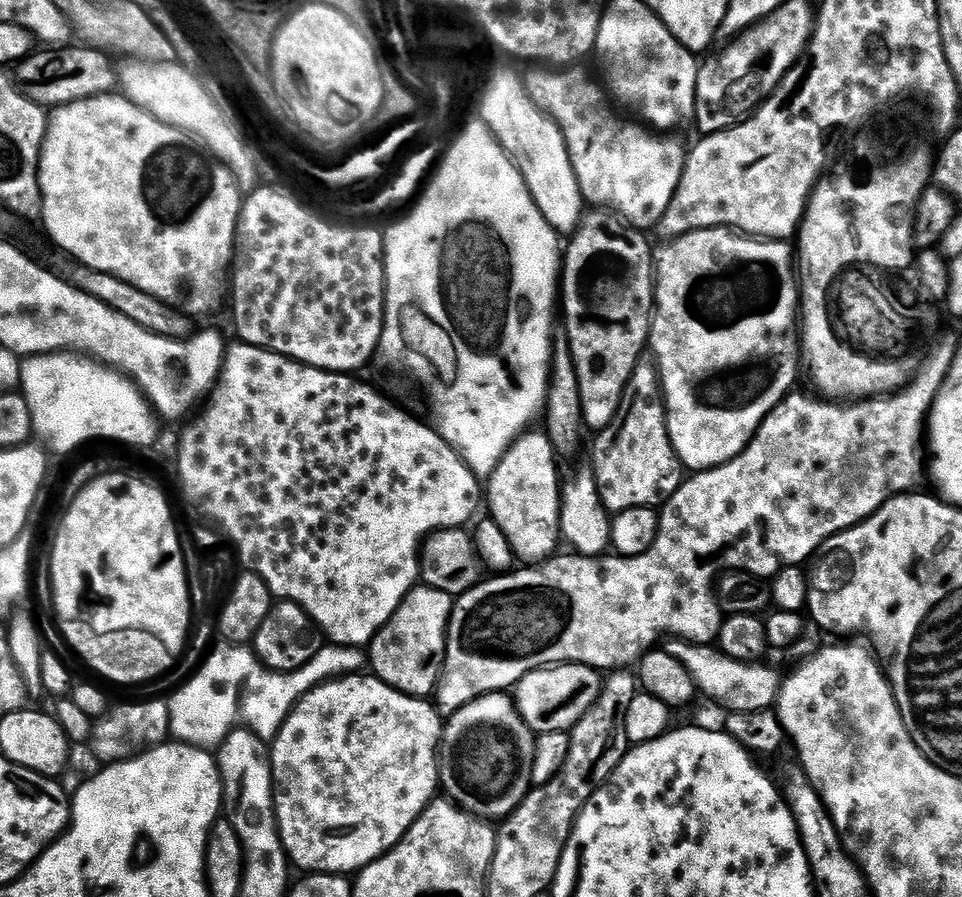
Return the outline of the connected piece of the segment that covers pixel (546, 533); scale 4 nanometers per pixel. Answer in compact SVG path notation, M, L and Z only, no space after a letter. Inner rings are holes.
M525 431L524 435L516 438L486 480L486 508L492 511L489 512L491 519L495 520L506 534L515 559L528 566L535 566L549 559L557 551L556 543L561 543L562 540L560 534L562 472L556 469L558 452L553 448L552 439L548 436L547 431L532 431Z

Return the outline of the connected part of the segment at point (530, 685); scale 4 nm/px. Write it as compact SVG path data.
M558 664L539 668L516 683L514 699L518 714L533 732L568 732L582 719L600 693L602 676L585 664Z

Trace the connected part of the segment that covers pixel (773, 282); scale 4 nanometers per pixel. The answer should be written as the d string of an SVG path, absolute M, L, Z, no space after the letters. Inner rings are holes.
M703 228L697 232L687 232L685 236L675 237L671 242L668 242L668 245L666 245L661 252L659 249L658 255L655 257L656 298L654 301L654 315L652 317L652 331L650 333L650 352L655 359L656 367L660 370L664 406L668 414L668 433L670 434L670 442L674 446L676 456L685 469L692 468L688 470L703 470L706 468L716 468L719 464L725 464L728 460L733 460L733 458L735 458L739 452L742 452L744 447L752 441L752 437L755 436L763 420L767 418L767 416L769 416L787 396L789 396L793 389L795 389L792 387L796 384L796 375L799 374L800 368L802 372L802 344L798 339L798 317L802 312L802 284L800 280L799 282L796 281L796 268L792 265L792 250L794 254L794 248L793 245L792 248L790 245L791 243L775 238L753 238L747 234L737 234L735 231L727 228Z

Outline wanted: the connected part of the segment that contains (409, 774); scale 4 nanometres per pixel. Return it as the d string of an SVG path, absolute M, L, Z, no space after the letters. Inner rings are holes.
M353 674L333 678L327 684L319 684L297 702L290 715L284 720L276 739L271 741L273 806L276 810L277 830L285 854L293 865L301 868L301 873L335 872L337 874L356 874L367 864L372 864L395 844L404 839L405 834L414 826L414 822L428 809L437 795L436 787L442 784L442 741L445 739L445 721L441 713L427 699L408 696L399 688L391 688L375 674Z

